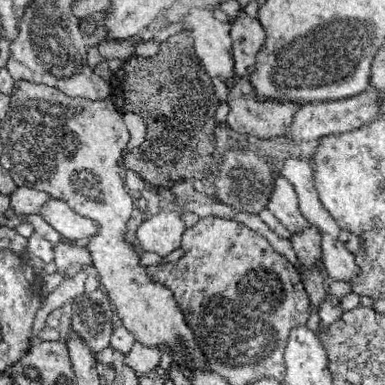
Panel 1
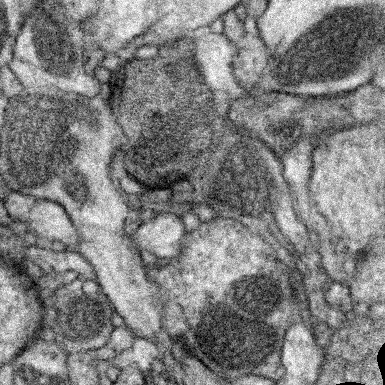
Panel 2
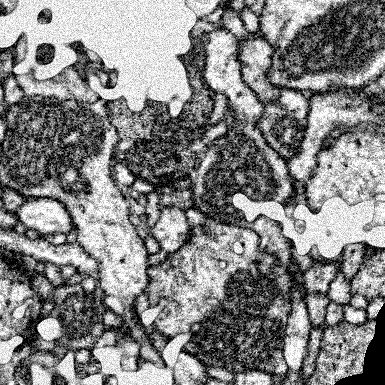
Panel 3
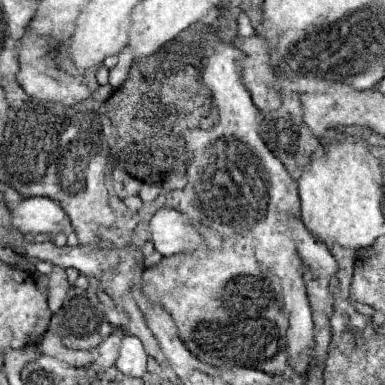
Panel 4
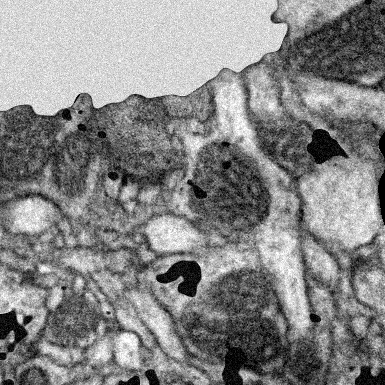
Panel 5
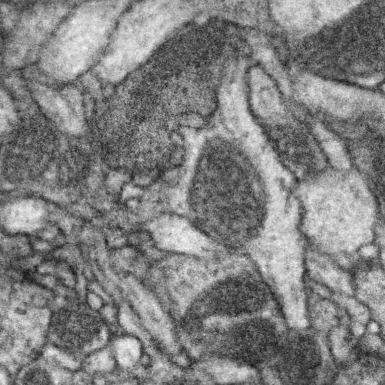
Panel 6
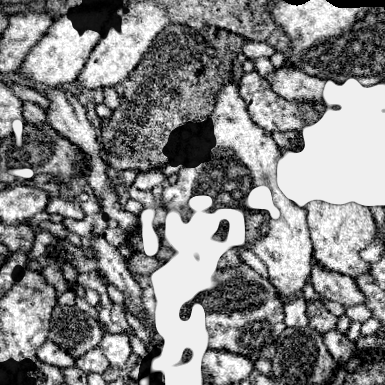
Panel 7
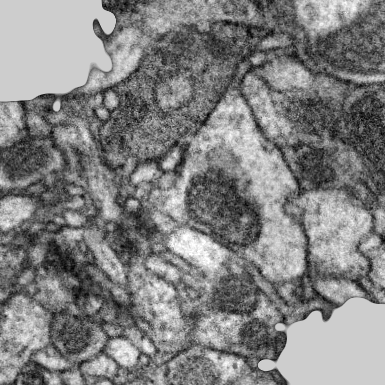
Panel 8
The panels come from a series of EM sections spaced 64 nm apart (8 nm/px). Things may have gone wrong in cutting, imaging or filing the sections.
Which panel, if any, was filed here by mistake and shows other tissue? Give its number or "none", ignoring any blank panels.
none

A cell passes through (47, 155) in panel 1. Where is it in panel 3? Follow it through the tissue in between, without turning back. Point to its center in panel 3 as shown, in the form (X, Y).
(52, 152)

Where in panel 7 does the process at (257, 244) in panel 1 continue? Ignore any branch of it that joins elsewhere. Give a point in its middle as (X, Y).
(235, 310)

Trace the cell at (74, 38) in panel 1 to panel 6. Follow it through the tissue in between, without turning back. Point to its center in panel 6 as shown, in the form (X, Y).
(63, 105)

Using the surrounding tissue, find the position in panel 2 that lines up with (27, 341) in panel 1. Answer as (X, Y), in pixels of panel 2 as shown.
(23, 340)

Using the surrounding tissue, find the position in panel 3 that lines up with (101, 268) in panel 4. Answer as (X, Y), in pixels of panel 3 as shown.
(102, 266)

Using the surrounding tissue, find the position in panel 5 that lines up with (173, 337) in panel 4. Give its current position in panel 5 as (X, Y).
(171, 332)

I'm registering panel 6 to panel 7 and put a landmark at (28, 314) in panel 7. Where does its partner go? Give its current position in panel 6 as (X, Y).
(27, 320)

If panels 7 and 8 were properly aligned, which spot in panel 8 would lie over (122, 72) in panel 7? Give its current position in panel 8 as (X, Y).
(124, 73)

